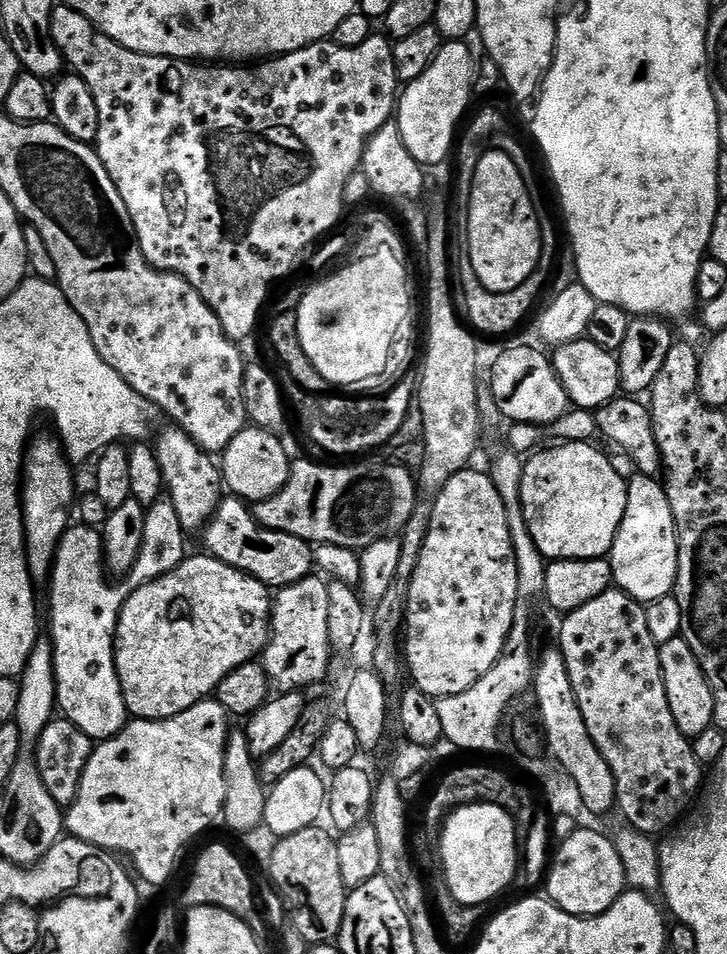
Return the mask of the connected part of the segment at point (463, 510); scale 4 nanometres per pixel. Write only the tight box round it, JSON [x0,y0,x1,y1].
[402,470,518,698]

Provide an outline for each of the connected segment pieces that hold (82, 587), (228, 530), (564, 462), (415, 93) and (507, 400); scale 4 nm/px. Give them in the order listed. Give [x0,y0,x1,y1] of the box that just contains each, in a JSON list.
[[48,526,129,742],[202,498,314,590],[521,442,628,562],[394,40,478,166],[493,346,570,426]]

